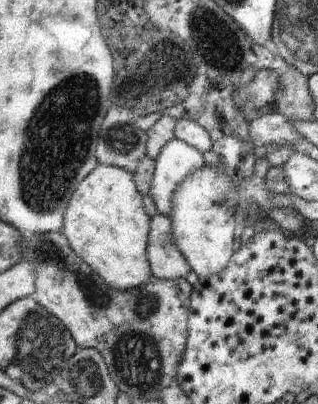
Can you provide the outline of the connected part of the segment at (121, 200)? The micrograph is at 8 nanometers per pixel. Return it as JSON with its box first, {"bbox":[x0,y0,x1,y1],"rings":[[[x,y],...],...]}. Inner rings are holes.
{"bbox":[60,164,150,290],"rings":[[[96,164],[96,168],[78,184],[74,195],[64,210],[64,226],[60,232],[66,236],[72,251],[94,270],[95,275],[107,282],[110,288],[118,290],[138,289],[150,280],[150,266],[146,244],[148,244],[148,220],[150,217],[144,210],[142,196],[134,184],[132,173],[108,164]]]}

